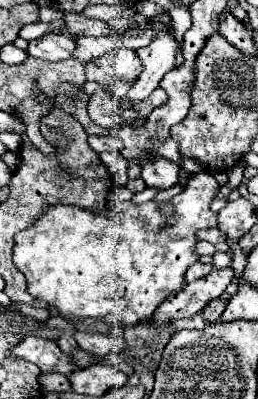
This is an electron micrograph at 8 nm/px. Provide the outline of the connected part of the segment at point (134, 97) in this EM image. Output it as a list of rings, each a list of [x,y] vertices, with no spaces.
[[[157,17],[151,21],[151,27],[157,31],[151,45],[137,51],[141,57],[141,63],[145,65],[141,77],[133,83],[133,89],[127,93],[127,99],[137,103],[151,95],[155,87],[159,87],[159,81],[163,75],[171,69],[175,69],[175,57],[179,51],[179,41],[175,37],[175,29],[171,21],[159,21]]]

